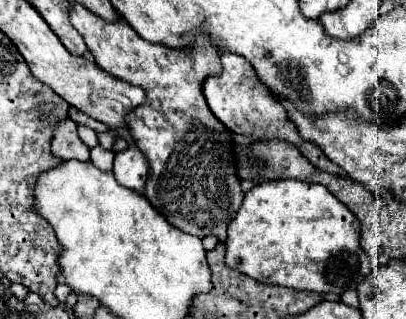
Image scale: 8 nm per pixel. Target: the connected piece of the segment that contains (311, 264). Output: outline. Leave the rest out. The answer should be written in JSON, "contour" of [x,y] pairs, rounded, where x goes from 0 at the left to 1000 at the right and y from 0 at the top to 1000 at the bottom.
{"contour":[[[650,567],[621,586],[567,705],[557,774],[557,824],[571,843],[734,912],[842,925],[916,850],[916,818],[887,768],[887,693],[803,586],[744,567]]]}

